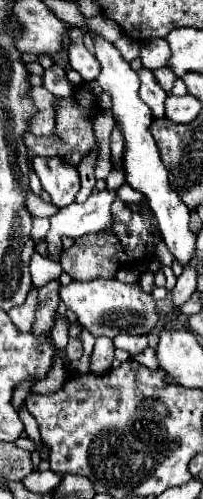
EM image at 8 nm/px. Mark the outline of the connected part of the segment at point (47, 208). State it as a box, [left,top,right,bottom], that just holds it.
[27,191,57,217]

